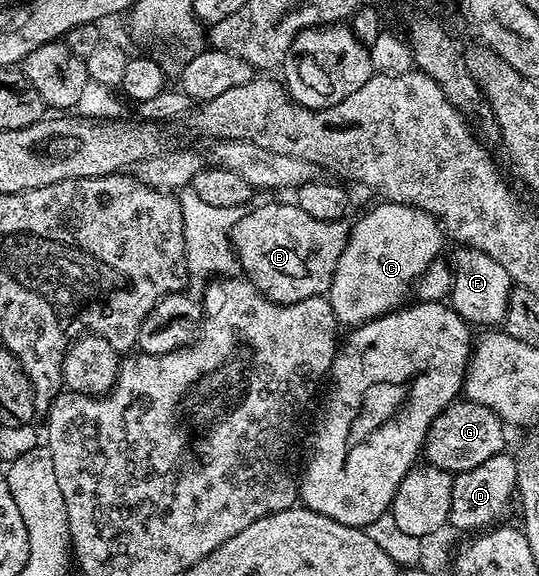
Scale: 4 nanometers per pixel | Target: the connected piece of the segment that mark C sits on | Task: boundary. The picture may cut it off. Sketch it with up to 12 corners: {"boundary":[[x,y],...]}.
{"boundary":[[383,201],[349,229],[328,291],[353,328],[401,307],[441,255],[420,208]]}

